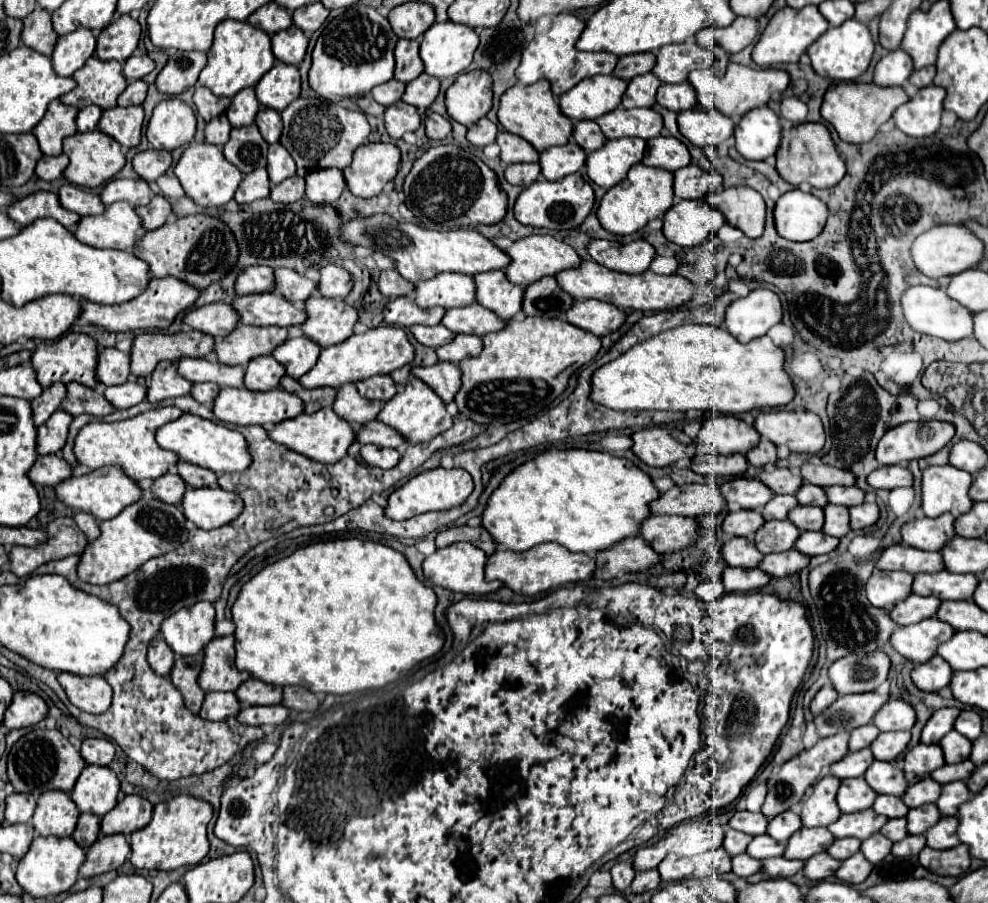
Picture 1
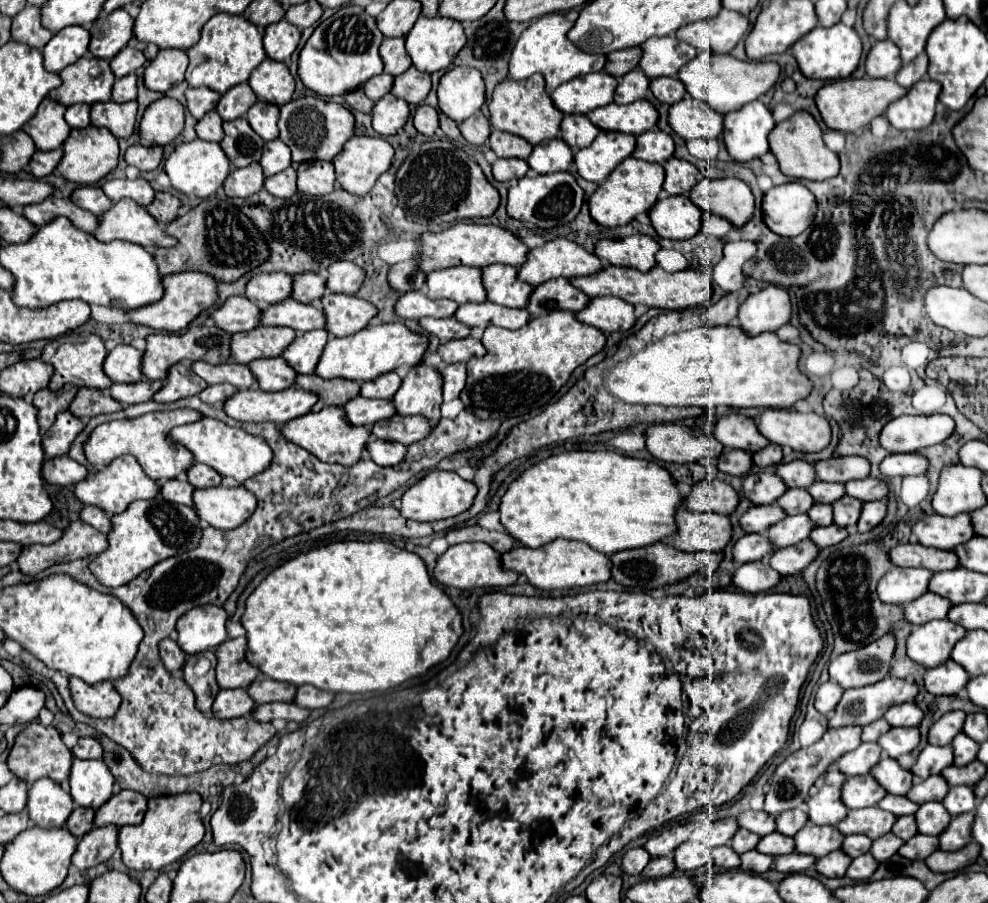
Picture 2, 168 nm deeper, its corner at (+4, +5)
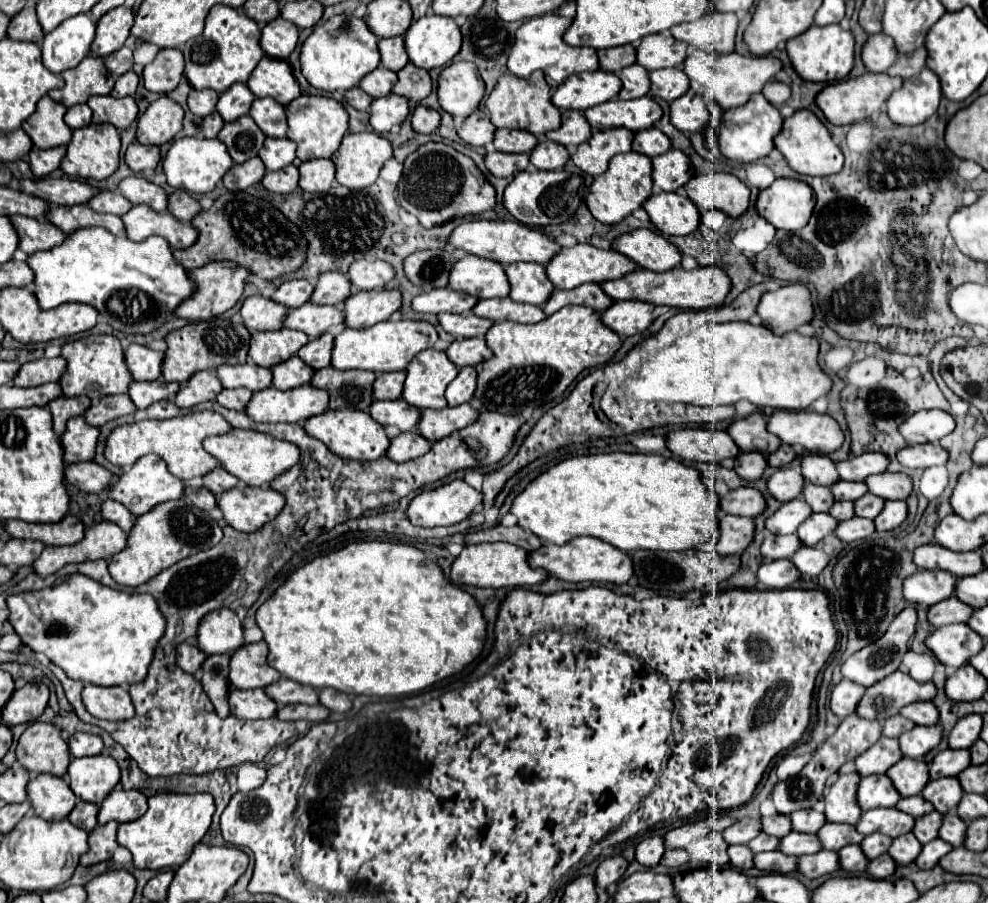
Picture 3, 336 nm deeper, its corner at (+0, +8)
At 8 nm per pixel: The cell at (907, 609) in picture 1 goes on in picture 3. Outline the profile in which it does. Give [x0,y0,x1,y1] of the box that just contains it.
[928,597,972,627]

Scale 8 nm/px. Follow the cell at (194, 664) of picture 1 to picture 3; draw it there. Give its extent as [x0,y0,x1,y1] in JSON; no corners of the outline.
[202,655,230,717]

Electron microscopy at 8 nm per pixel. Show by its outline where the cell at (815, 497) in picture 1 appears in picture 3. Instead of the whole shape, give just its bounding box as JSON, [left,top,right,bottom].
[830,481,868,501]

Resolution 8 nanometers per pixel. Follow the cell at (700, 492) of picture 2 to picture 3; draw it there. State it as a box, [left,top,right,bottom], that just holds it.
[720,487,766,519]

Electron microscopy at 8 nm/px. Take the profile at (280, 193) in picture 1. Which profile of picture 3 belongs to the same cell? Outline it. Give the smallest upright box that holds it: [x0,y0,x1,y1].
[262,165,298,193]

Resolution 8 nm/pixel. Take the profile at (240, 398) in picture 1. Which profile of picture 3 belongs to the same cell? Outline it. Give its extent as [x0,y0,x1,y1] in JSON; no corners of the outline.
[246,385,328,423]

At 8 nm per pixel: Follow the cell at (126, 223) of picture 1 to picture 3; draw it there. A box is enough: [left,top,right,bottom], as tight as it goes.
[122,205,198,249]

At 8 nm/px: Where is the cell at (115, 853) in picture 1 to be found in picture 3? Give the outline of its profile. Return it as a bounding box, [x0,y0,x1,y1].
[80,821,118,865]

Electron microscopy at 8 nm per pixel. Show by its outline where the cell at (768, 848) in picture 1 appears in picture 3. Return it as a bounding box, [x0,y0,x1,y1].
[780,833,822,855]

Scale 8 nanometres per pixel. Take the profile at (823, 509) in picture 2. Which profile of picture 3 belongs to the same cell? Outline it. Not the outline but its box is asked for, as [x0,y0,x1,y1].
[830,501,854,521]

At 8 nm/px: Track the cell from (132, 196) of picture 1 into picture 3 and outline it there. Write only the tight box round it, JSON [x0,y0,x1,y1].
[120,177,168,211]

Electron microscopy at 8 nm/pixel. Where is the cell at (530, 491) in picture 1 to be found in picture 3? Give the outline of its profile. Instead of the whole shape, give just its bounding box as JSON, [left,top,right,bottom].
[512,453,720,551]

